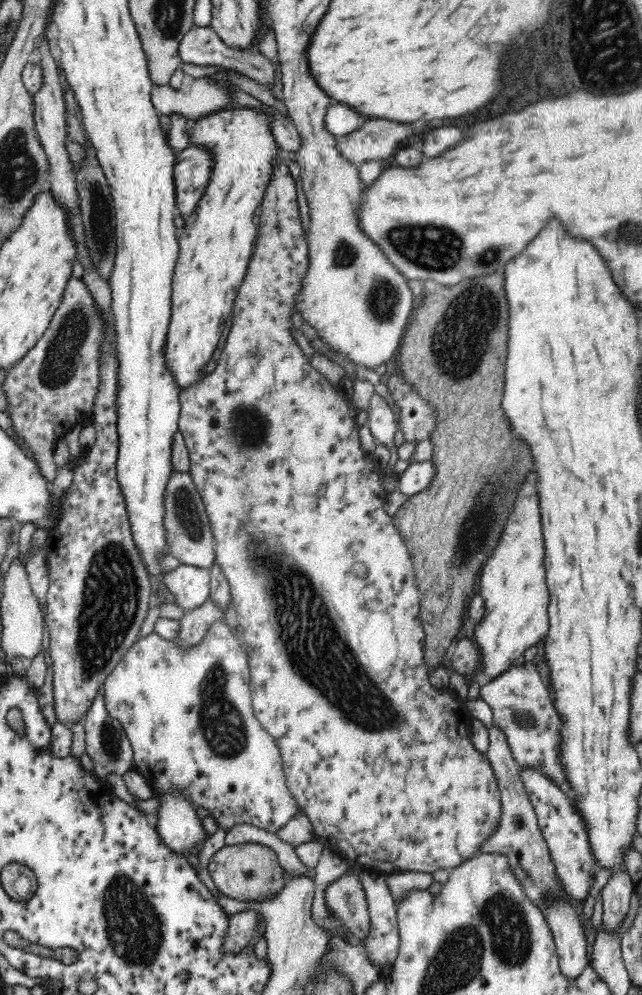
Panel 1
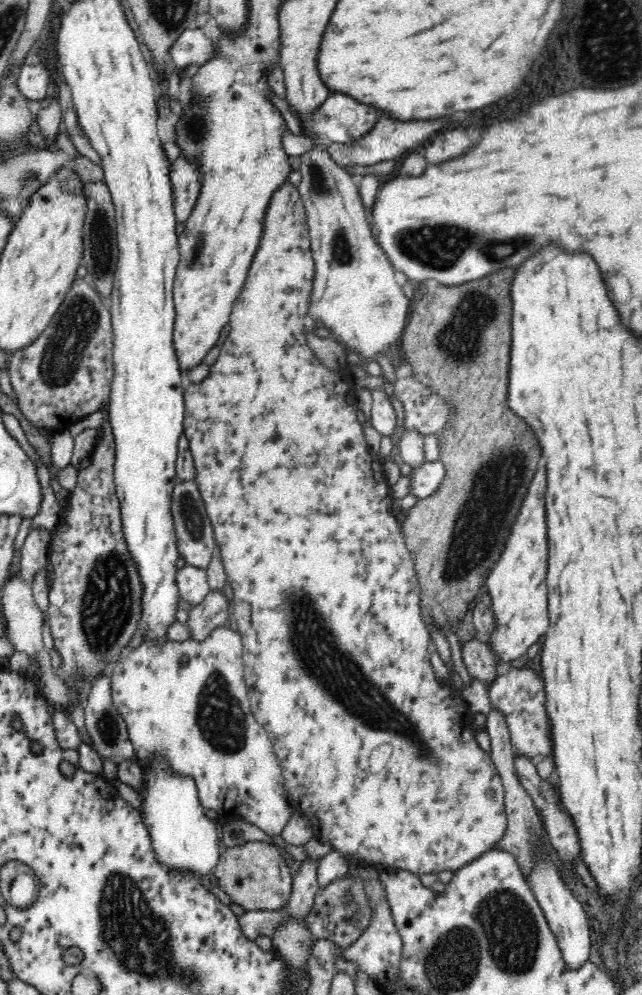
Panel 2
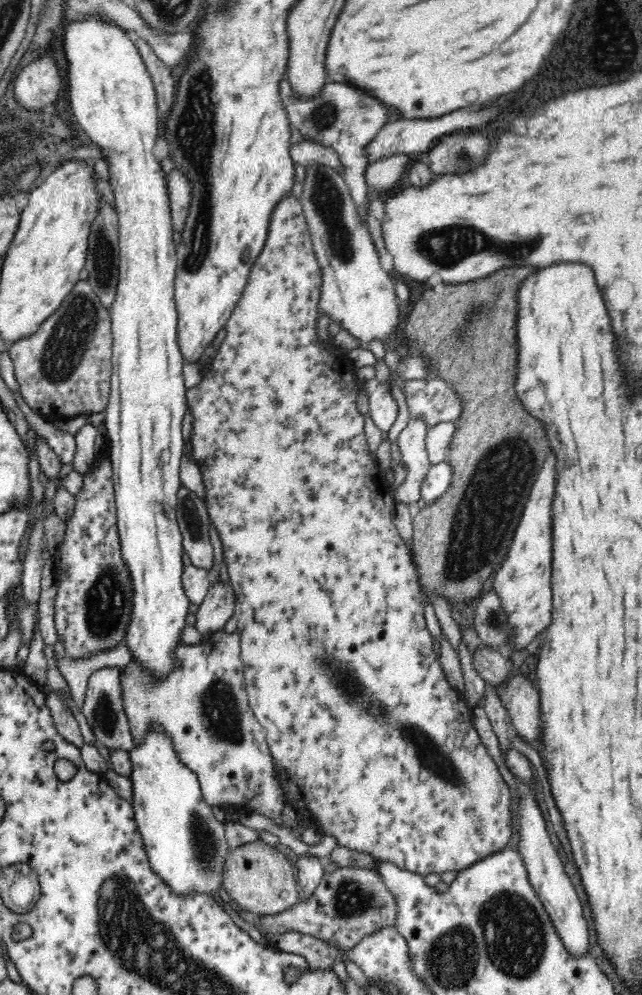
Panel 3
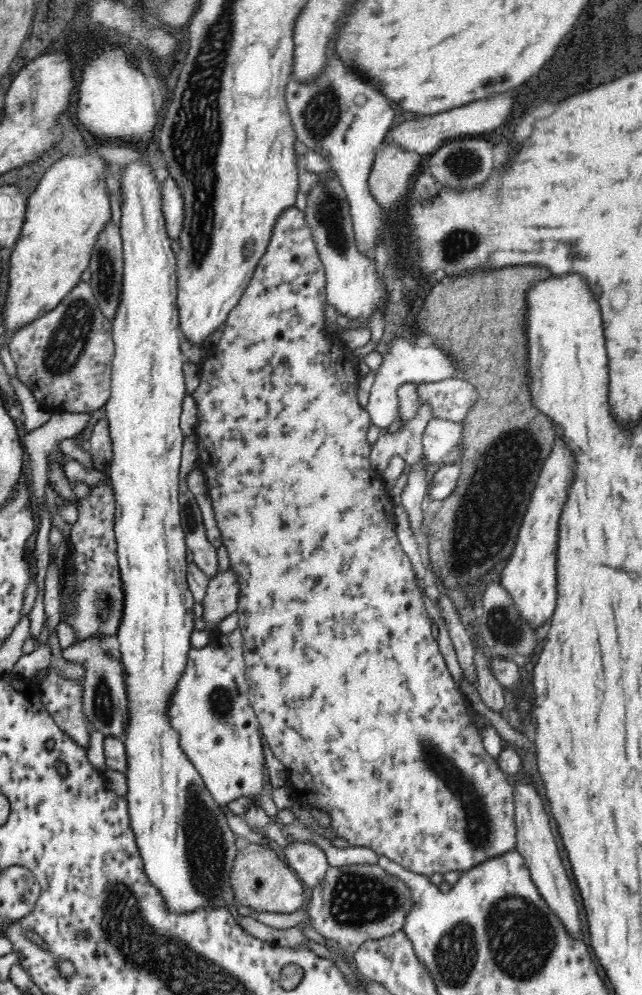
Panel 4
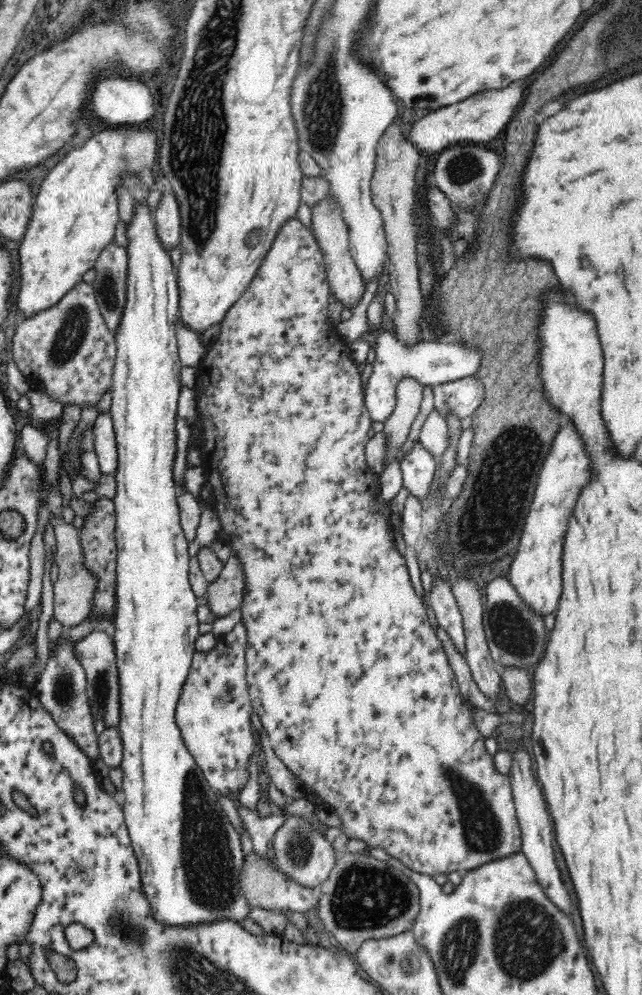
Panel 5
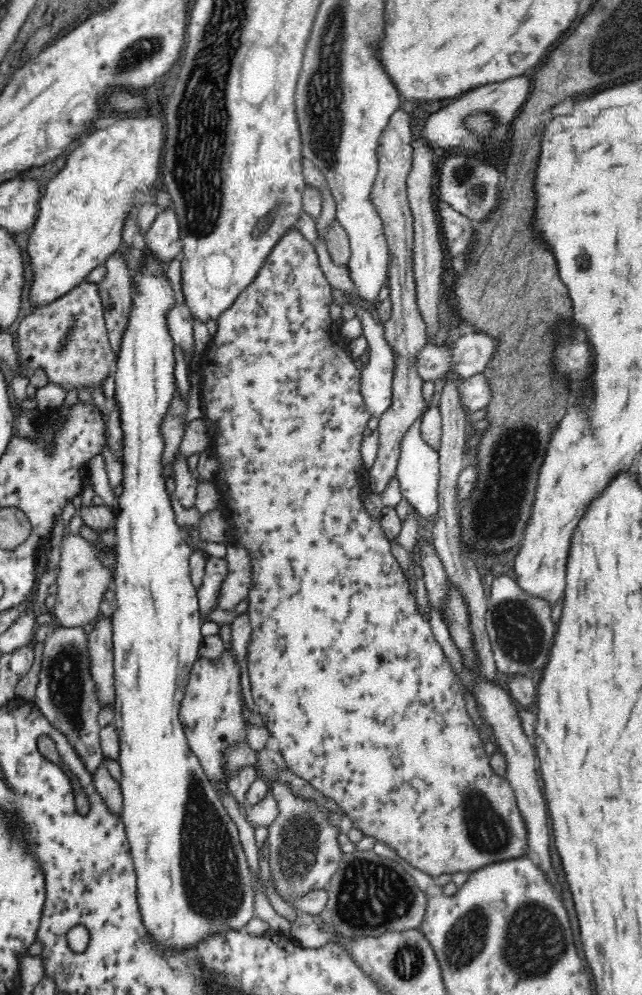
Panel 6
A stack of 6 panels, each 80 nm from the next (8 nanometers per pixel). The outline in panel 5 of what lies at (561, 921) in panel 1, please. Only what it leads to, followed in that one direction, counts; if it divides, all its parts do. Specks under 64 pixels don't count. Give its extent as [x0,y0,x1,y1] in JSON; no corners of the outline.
[509,744,573,917]

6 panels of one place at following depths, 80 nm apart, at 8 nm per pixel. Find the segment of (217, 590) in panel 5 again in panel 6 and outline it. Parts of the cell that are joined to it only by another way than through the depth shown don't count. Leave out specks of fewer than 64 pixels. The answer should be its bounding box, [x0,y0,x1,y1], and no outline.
[216,541,250,610]

